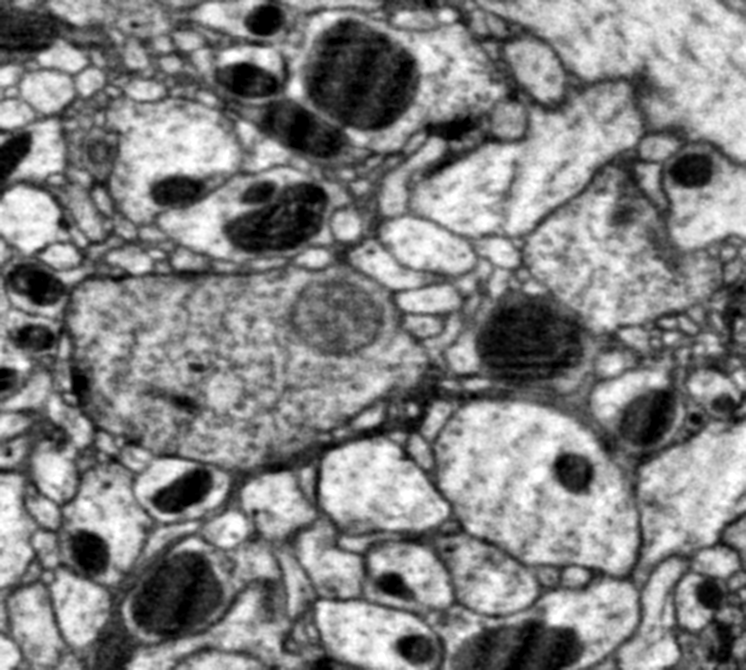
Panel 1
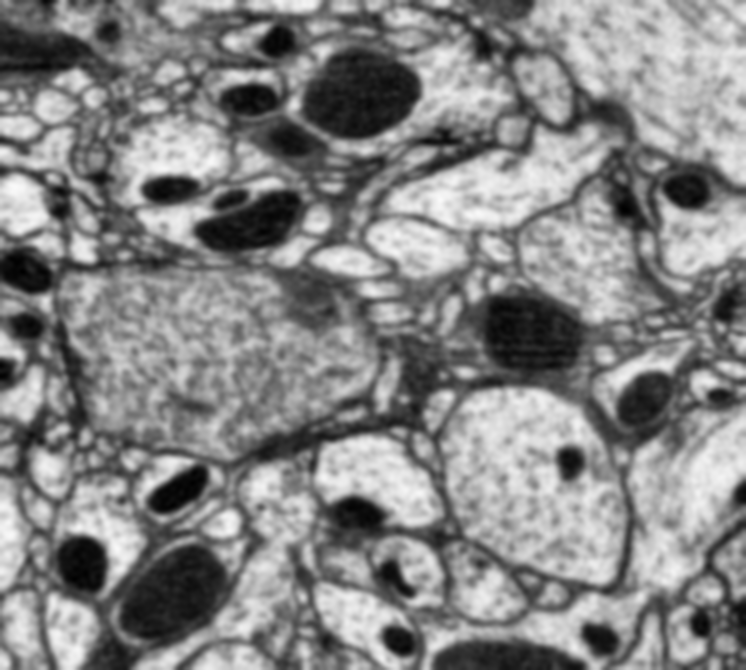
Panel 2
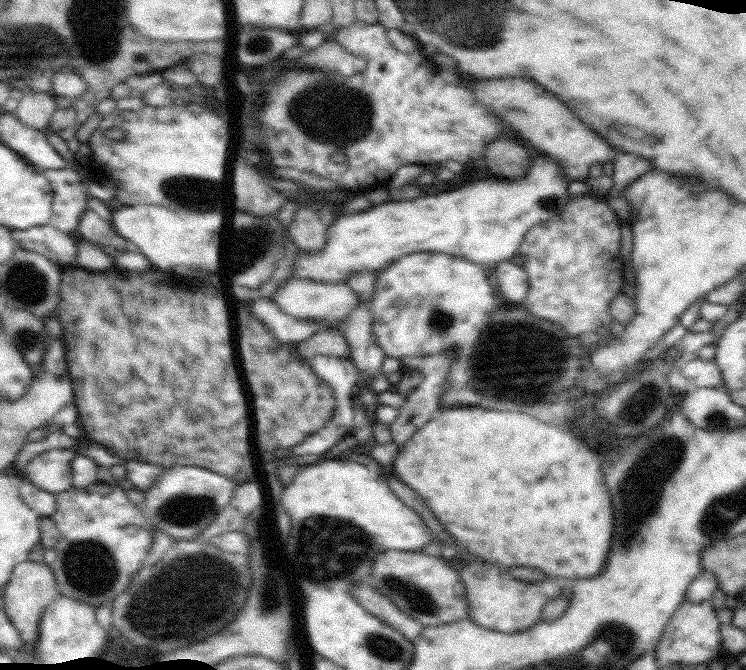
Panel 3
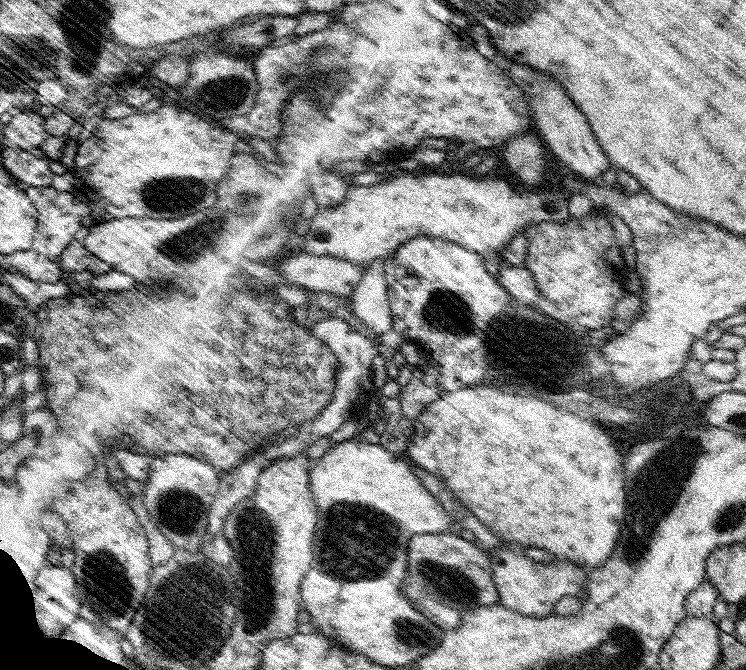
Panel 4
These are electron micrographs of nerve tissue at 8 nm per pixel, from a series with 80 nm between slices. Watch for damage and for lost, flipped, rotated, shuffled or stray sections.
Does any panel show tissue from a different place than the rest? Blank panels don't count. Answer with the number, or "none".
none

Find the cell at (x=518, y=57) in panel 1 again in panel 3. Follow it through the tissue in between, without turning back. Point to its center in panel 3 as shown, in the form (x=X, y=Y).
(x=554, y=131)

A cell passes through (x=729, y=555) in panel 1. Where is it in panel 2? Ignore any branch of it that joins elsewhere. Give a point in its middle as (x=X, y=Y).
(x=709, y=591)

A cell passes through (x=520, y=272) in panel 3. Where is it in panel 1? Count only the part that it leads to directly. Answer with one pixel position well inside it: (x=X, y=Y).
(x=503, y=253)

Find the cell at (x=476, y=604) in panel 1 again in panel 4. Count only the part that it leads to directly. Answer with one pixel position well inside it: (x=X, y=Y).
(x=526, y=587)

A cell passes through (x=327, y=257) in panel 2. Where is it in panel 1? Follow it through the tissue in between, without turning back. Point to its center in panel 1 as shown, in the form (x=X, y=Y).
(x=374, y=259)

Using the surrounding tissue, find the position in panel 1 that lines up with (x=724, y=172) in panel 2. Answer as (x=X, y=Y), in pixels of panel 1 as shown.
(x=722, y=161)

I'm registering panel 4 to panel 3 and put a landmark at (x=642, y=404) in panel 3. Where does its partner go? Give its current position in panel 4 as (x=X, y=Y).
(x=665, y=398)

